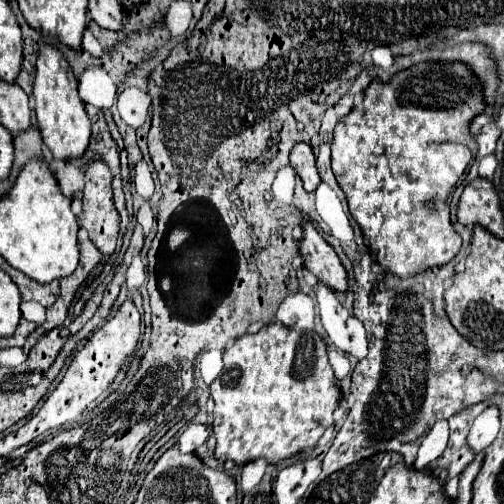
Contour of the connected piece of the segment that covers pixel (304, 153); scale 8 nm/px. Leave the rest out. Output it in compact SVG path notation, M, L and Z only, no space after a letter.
M299 142L291 150L291 166L297 172L297 176L303 180L303 188L307 192L313 192L319 186L319 174L315 168L315 156L309 144Z

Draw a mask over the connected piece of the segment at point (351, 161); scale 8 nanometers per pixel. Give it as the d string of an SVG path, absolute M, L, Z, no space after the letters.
M421 62L397 72L389 82L375 78L361 106L355 106L335 126L331 144L333 174L347 198L349 212L359 224L369 248L377 252L377 264L399 278L443 266L453 260L461 248L461 236L453 230L449 218L449 198L465 174L475 142L469 126L485 110L483 84L475 80L467 64L459 62Z

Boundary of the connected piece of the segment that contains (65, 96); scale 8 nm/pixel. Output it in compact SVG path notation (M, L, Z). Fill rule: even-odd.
M51 46L41 48L39 58L37 58L33 96L35 96L37 126L39 126L45 146L51 150L53 158L63 160L63 162L81 158L89 146L91 122L89 122L85 106L77 94L77 80L71 72L71 66L63 58L61 50L51 48Z

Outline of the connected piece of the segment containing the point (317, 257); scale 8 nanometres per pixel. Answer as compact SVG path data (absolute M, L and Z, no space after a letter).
M311 222L303 224L303 234L305 236L299 244L299 250L305 258L303 266L333 292L347 292L347 272L341 266L335 250L321 238Z

